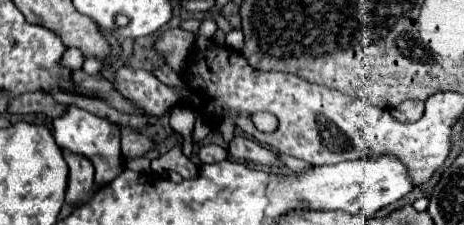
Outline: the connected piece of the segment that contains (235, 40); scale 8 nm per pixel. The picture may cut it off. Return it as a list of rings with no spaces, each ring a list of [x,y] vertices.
[[[233,29],[226,35],[225,45],[237,52],[241,52],[244,46],[244,35],[241,30]]]

